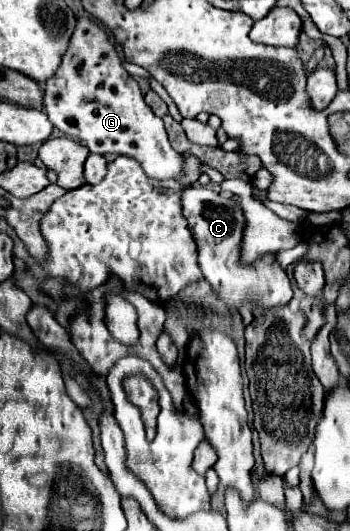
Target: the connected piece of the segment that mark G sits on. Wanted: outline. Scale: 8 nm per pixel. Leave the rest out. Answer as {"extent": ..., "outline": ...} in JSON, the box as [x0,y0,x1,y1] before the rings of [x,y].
{"extent":[45,17,185,181],"outline":[[[87,17],[77,19],[75,33],[69,43],[69,51],[63,55],[63,61],[57,69],[57,73],[49,79],[45,85],[45,113],[49,115],[49,121],[63,131],[65,135],[81,141],[91,153],[99,155],[129,155],[137,159],[143,167],[143,171],[155,179],[155,181],[165,181],[165,179],[181,179],[185,175],[183,169],[183,159],[177,151],[173,151],[163,121],[151,111],[151,107],[143,101],[143,95],[139,91],[137,81],[123,69],[121,59],[111,45],[107,33],[103,27]]]}

